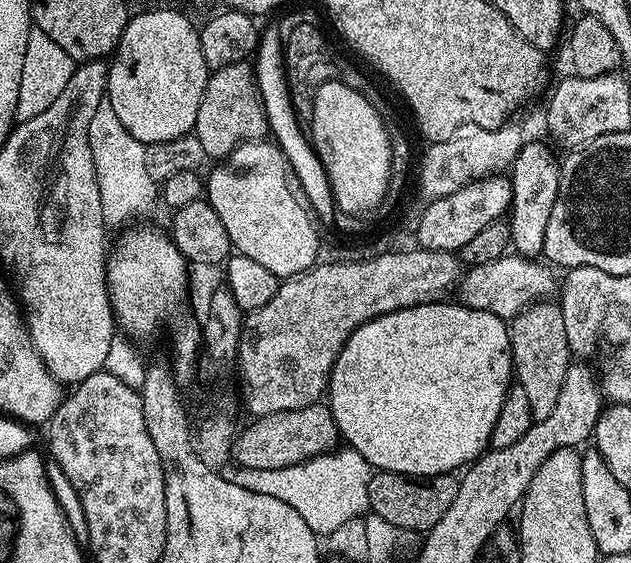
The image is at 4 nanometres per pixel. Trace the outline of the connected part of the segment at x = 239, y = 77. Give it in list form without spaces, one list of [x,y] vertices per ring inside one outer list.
[[[248,61],[230,63],[230,67],[209,72],[208,82],[202,91],[202,103],[198,103],[194,132],[208,159],[226,158],[242,143],[259,141],[269,136],[266,107],[259,93],[256,71]]]

